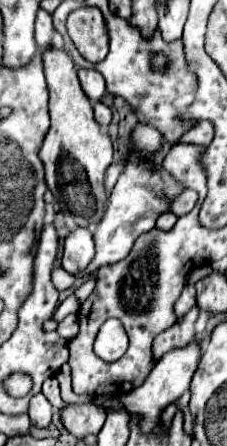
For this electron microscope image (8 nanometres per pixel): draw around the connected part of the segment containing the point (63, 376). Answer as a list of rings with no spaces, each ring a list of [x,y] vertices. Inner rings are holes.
[[[68,363],[64,364],[56,373],[59,382],[61,397],[66,403],[82,403],[82,401],[94,401],[94,397],[78,397],[72,390],[71,370]]]

